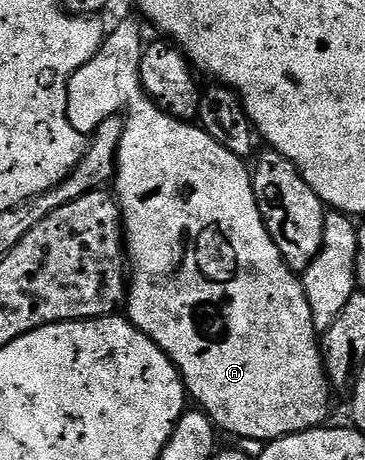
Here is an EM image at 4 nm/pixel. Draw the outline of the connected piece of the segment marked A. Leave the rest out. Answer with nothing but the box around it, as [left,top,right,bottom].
[69,19,331,441]

